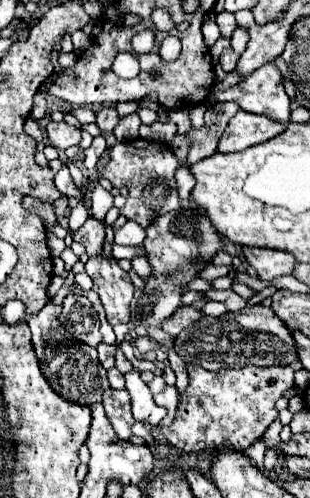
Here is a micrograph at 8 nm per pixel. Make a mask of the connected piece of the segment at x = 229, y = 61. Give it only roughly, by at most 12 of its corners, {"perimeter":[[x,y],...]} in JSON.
{"perimeter":[[226,48],[220,56],[224,72],[232,72],[238,56],[232,48]]}

